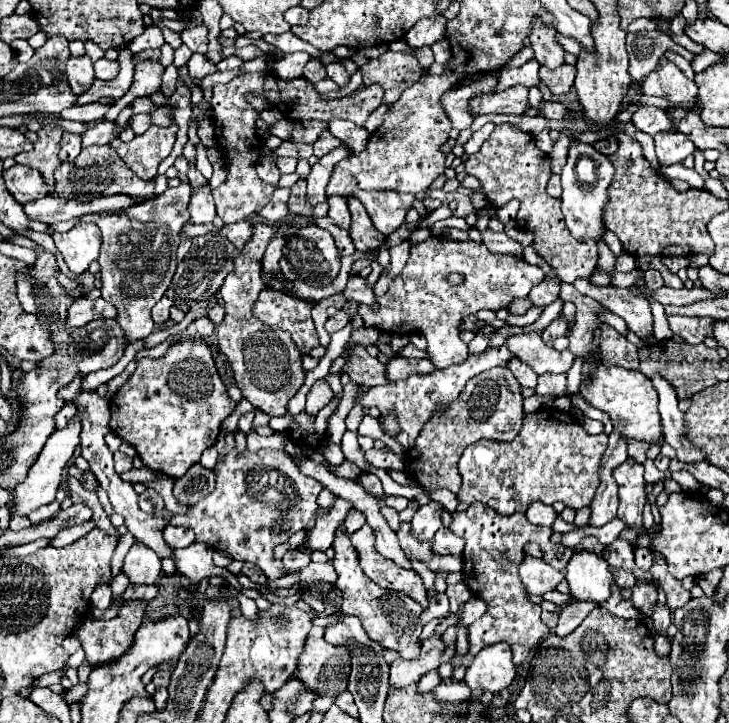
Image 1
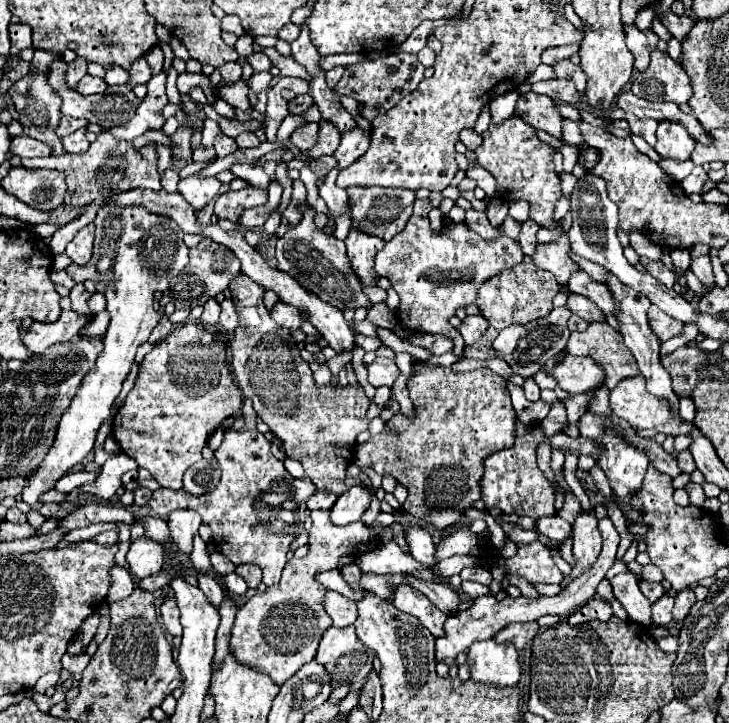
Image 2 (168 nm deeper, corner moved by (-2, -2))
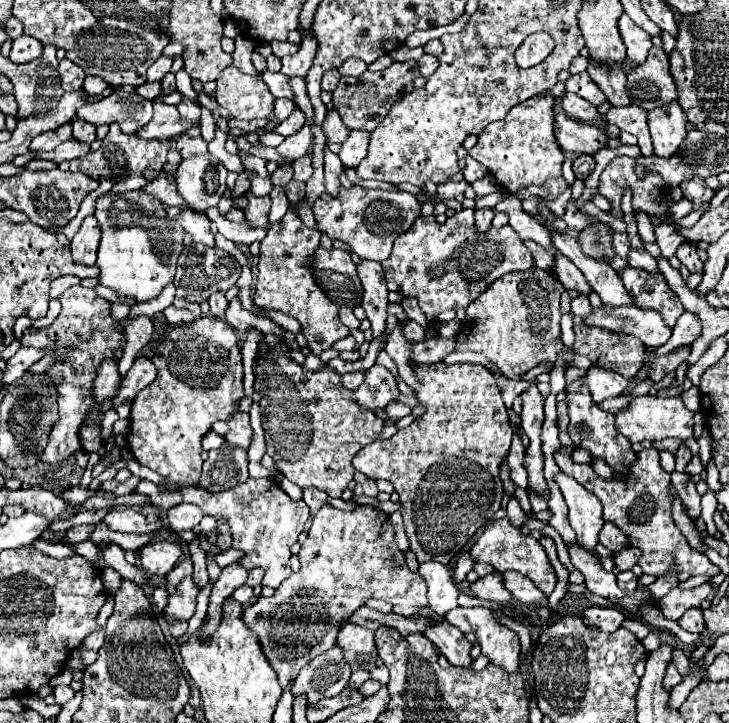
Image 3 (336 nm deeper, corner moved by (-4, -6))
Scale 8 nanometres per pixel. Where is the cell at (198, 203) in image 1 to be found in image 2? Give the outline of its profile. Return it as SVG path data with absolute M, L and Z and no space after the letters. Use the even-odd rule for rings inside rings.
M198 173L180 179L178 183L178 193L196 209L200 211L210 199L216 197L218 189L222 187L222 183L216 177L202 177Z

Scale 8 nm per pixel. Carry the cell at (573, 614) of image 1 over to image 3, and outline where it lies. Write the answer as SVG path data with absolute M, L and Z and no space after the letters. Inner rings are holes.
M596 605L584 609L582 617L588 627L598 627L600 631L606 631L606 633L614 633L626 619L624 613L618 611L616 607L596 607Z

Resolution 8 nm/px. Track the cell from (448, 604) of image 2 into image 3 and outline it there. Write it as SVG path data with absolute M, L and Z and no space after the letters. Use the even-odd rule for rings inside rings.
M454 607L454 611L446 613L446 619L462 633L474 633L482 647L482 655L486 655L490 663L508 673L518 673L520 669L518 635L508 627L500 625L490 609Z

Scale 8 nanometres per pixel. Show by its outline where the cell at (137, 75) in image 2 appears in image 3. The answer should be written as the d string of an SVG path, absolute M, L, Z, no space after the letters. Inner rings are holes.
M160 57L150 69L148 69L148 81L160 81L172 67L172 59L170 57Z

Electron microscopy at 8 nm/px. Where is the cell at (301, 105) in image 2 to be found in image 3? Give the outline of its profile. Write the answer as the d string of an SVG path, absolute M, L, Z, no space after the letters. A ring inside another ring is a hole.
M296 107L288 119L284 119L280 125L276 125L274 131L280 135L284 135L284 137L288 137L288 135L296 133L296 131L304 125L304 121L306 121L306 117L304 117L302 109L300 109L300 107Z

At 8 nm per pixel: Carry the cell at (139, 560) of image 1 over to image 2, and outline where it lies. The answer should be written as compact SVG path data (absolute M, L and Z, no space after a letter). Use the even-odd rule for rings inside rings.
M140 537L132 541L126 559L130 565L130 573L138 579L158 573L166 563L164 547L158 541L148 539L148 537Z

